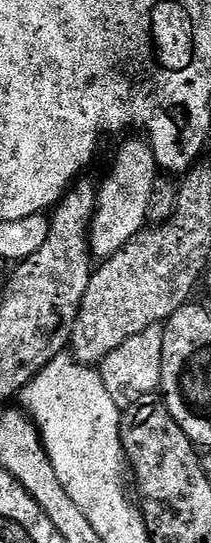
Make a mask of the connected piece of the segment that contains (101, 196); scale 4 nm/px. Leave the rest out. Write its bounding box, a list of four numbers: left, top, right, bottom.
[88,139,158,261]

